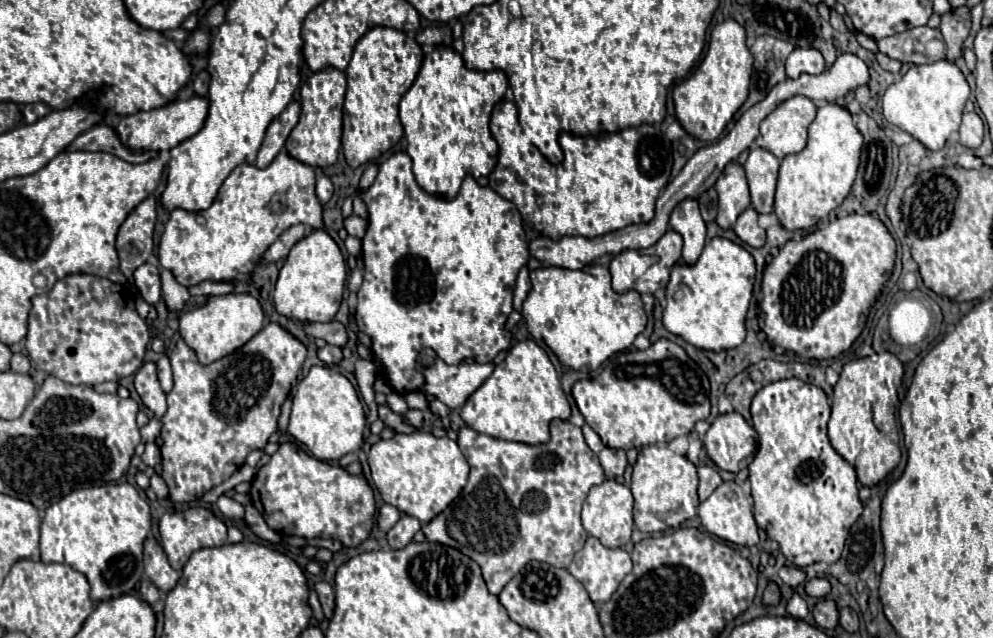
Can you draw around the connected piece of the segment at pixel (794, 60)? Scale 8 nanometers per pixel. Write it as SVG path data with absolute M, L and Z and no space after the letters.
M796 48L786 60L788 78L796 78L802 72L820 74L826 70L826 62L816 48Z

